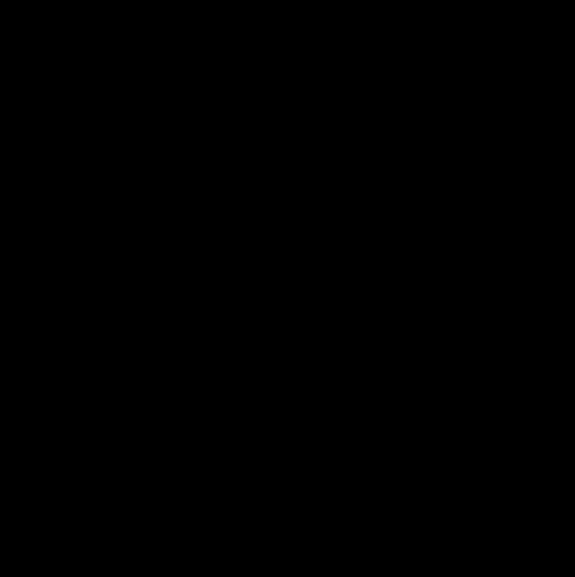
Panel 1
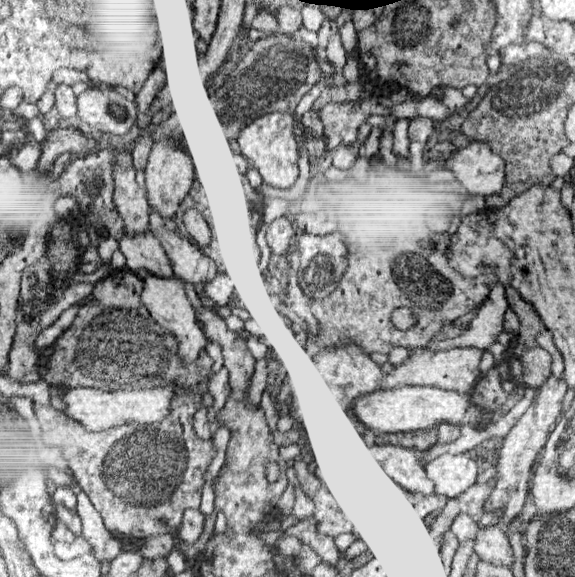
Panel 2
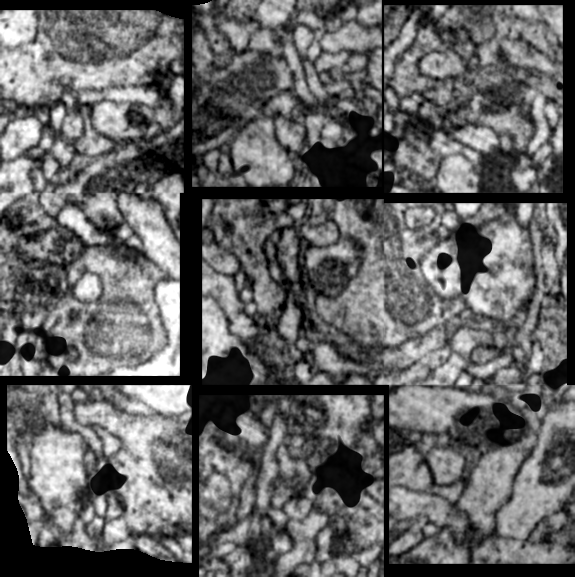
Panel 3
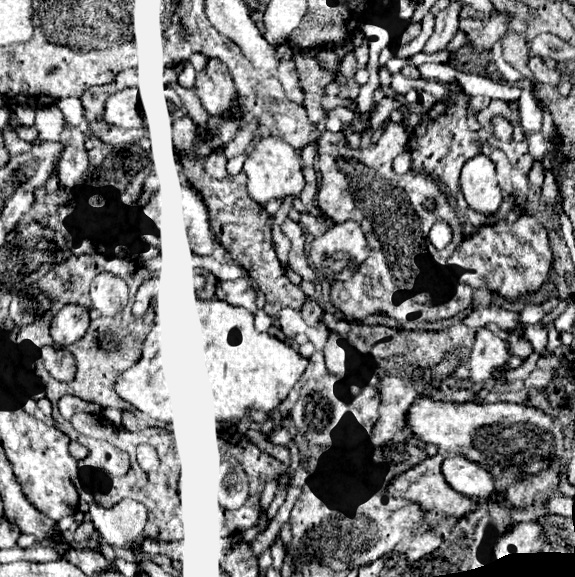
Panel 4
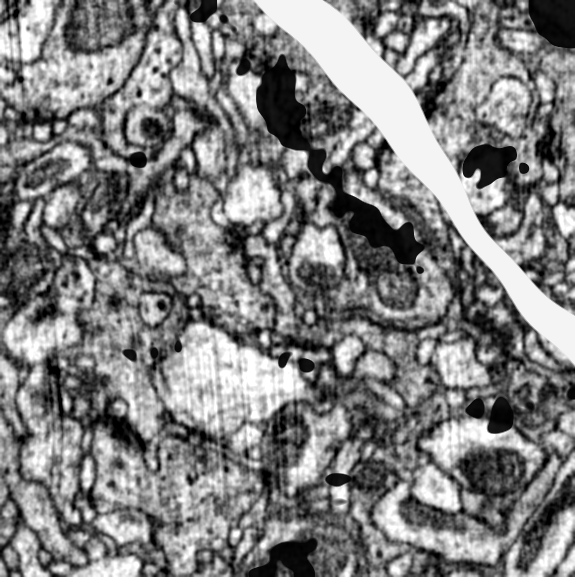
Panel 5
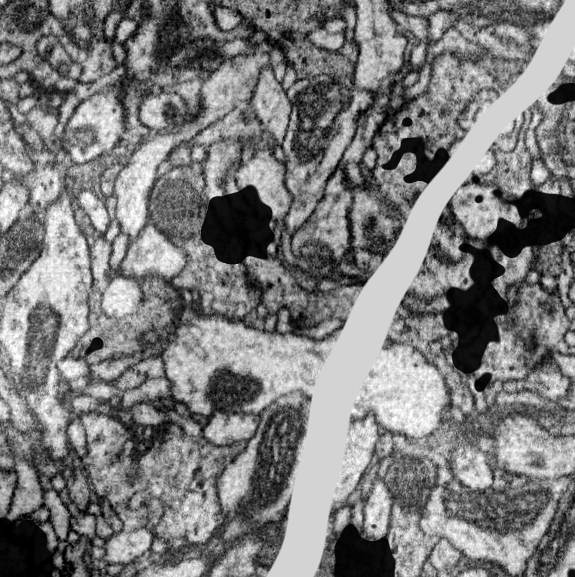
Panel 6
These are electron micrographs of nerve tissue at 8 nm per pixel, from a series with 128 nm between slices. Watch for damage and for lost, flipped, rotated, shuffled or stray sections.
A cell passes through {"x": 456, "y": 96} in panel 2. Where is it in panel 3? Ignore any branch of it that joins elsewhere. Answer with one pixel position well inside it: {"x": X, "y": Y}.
{"x": 410, "y": 105}

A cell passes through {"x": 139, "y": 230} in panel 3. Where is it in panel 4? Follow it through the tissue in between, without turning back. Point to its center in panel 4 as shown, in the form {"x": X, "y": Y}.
{"x": 237, "y": 293}

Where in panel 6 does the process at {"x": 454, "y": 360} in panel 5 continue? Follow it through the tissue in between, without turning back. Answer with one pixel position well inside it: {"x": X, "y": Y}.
{"x": 514, "y": 339}

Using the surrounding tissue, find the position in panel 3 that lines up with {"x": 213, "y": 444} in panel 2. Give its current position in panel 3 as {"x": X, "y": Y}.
{"x": 236, "y": 447}

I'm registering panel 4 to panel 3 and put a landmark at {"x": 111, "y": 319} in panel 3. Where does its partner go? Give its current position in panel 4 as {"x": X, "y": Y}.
{"x": 102, "y": 329}

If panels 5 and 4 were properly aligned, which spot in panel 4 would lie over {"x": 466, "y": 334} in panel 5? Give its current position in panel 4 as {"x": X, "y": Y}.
{"x": 492, "y": 322}

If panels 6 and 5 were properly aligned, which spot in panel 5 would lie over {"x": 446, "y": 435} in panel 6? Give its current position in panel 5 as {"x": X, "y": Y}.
{"x": 414, "y": 443}

